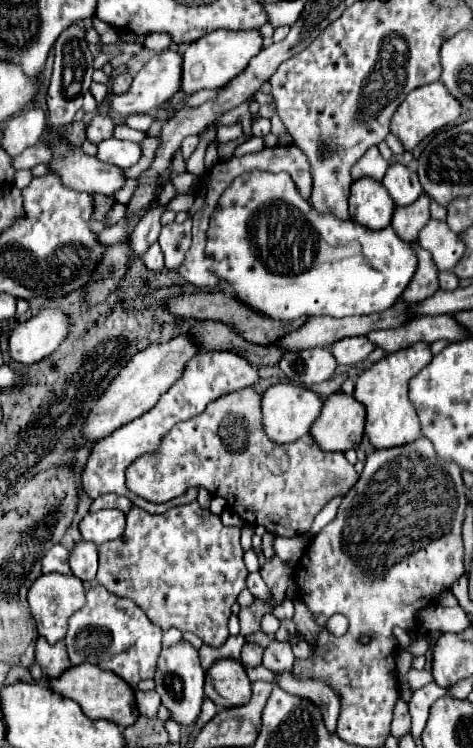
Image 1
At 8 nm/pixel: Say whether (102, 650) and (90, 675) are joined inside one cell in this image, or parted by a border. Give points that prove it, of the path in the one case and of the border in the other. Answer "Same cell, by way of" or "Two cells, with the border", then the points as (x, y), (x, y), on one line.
Two cells, with the border (72, 665), (94, 664), (101, 668), (101, 670), (114, 672), (125, 680), (130, 687), (136, 689)

